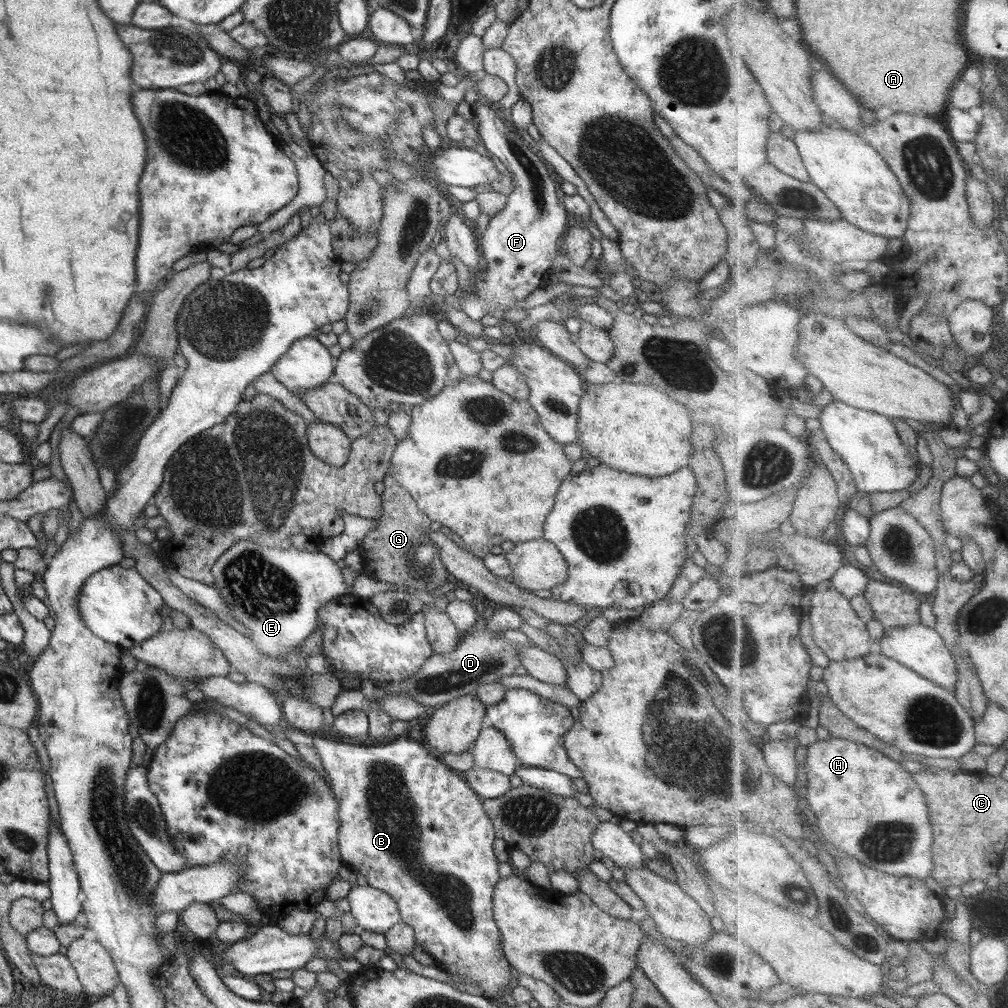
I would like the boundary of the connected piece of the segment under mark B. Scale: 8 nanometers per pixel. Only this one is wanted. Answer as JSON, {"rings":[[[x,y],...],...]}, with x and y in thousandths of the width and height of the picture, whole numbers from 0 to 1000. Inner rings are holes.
{"rings":[[[311,727],[310,732],[313,743],[315,745],[315,750],[317,750],[317,754],[319,755],[319,760],[328,773],[331,790],[335,794],[335,841],[342,858],[347,860],[351,865],[359,867],[361,871],[364,871],[367,879],[379,883],[379,885],[391,891],[398,909],[398,914],[411,922],[411,929],[415,937],[419,937],[419,940],[429,948],[435,959],[438,957],[446,965],[462,968],[462,972],[470,974],[472,978],[476,978],[477,982],[480,982],[479,988],[488,990],[488,992],[492,992],[498,996],[514,996],[512,991],[508,989],[507,983],[504,984],[504,976],[506,976],[508,971],[506,955],[500,949],[496,924],[494,924],[494,918],[492,918],[489,910],[488,891],[490,881],[497,871],[494,865],[495,855],[492,852],[492,847],[490,847],[490,833],[492,833],[491,822],[480,804],[478,792],[466,782],[458,767],[450,766],[437,756],[437,754],[430,752],[428,747],[412,733],[398,731],[386,738],[381,738],[381,740],[351,740],[325,732],[315,732],[311,730]]]}

